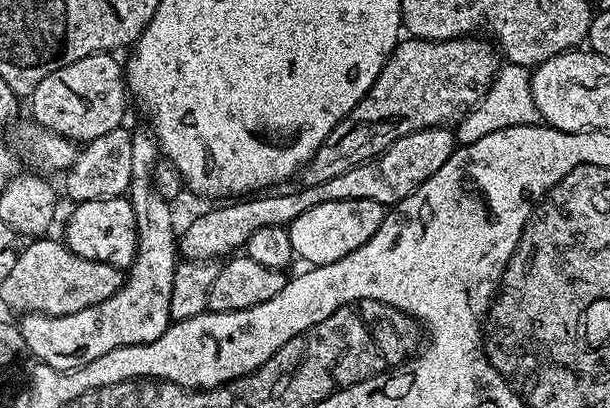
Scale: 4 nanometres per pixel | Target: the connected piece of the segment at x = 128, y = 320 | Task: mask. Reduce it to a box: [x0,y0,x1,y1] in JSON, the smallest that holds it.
[19,130,179,371]

